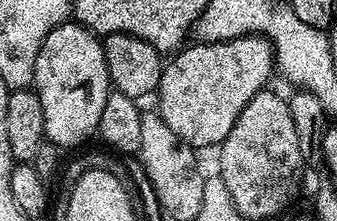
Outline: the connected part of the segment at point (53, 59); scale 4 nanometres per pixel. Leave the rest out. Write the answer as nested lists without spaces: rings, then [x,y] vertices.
[[[65,22],[50,30],[46,42],[42,42],[42,50],[38,50],[32,78],[34,90],[42,102],[47,139],[53,140],[61,150],[68,150],[97,135],[102,106],[106,106],[110,91],[104,42],[97,33],[75,22]]]

